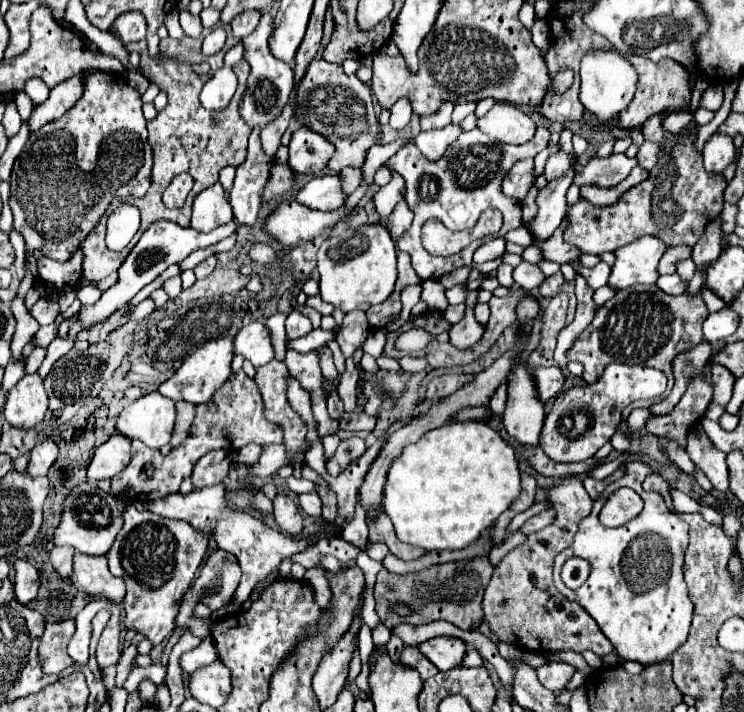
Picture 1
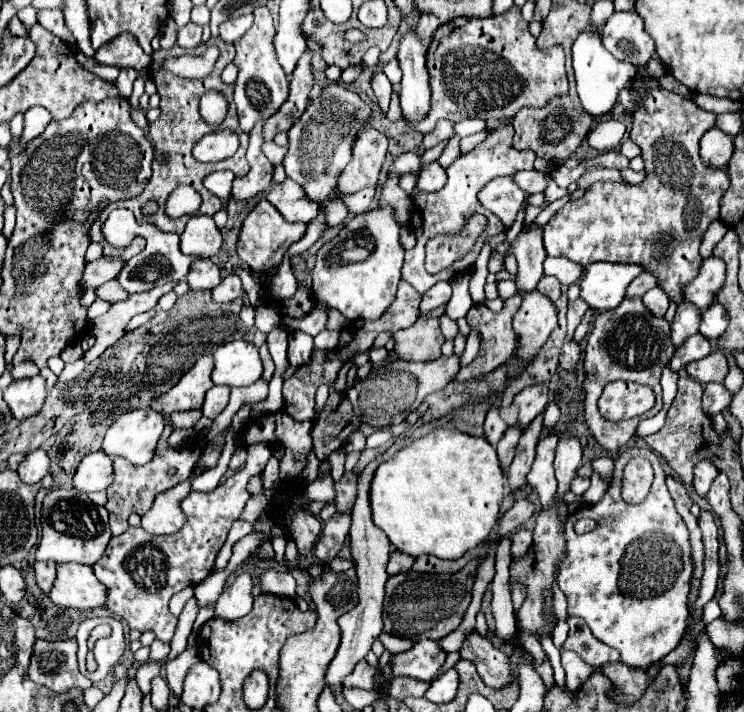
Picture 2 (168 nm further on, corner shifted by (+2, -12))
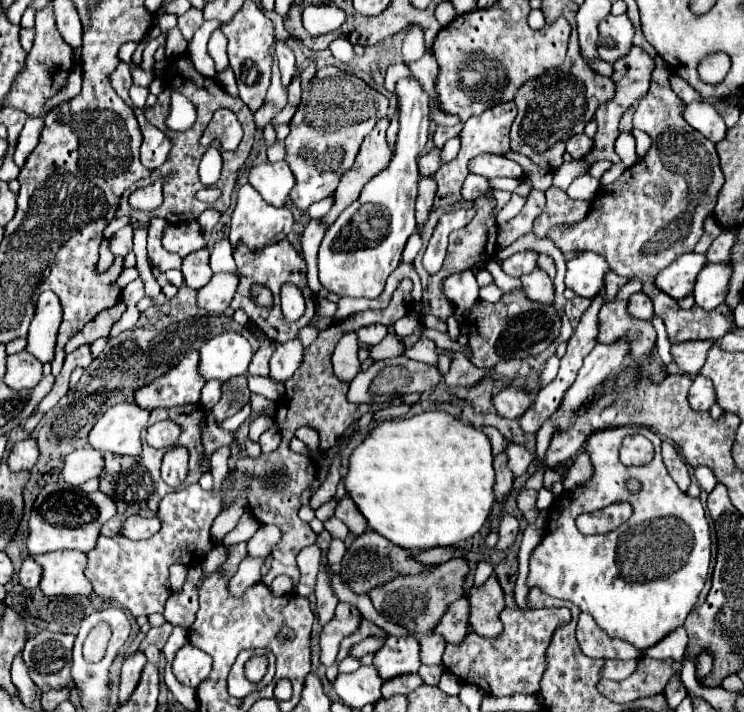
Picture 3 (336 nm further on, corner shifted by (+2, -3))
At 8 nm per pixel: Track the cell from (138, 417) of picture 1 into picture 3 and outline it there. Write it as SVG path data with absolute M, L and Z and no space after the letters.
M120 403L110 407L88 435L88 443L106 453L140 455L142 433L150 419L150 411L136 407L136 403Z

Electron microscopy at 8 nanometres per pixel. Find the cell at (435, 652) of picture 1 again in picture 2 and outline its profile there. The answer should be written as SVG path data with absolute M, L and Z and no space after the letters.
M420 638L414 642L414 646L408 652L390 656L392 678L408 676L430 682L436 676L438 668L444 664L444 660L446 660L446 652L440 650L438 642Z

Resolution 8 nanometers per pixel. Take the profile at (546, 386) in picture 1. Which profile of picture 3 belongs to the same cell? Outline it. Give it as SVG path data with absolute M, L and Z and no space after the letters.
M508 385L502 391L498 391L494 395L494 407L498 411L498 415L506 417L506 419L518 419L524 415L524 411L532 405L532 397L526 389Z

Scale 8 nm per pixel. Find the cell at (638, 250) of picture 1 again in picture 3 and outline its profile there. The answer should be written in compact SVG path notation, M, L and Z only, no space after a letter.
M582 251L566 265L566 287L586 299L594 299L596 295L600 295L600 291L604 289L604 275L610 271L602 255L596 255L594 251Z

